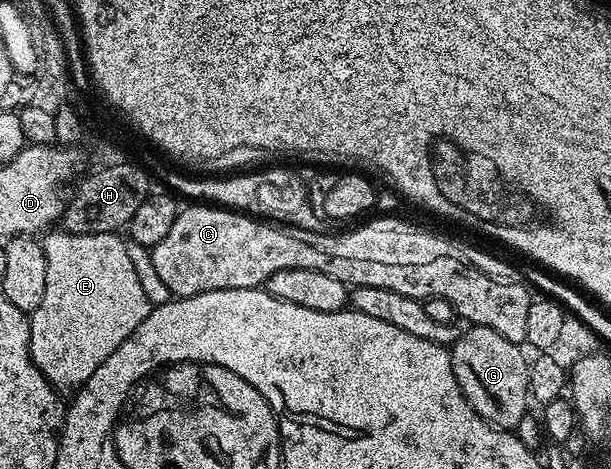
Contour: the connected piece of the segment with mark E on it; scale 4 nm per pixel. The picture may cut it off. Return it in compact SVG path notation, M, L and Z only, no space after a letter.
M55 230L46 236L48 239L42 240L45 249L45 298L29 315L31 359L56 391L74 393L85 381L89 381L89 377L93 377L101 361L105 361L105 357L109 357L109 353L113 353L113 349L117 349L121 341L125 341L125 337L129 337L133 329L145 321L153 303L147 300L143 279L127 252L128 244L123 244L118 234L70 235L68 231Z

